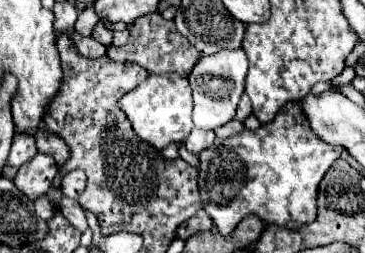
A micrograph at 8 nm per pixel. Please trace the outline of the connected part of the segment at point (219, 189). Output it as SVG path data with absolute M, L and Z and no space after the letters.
M286 103L274 121L256 131L216 139L200 153L200 197L204 211L226 237L246 215L258 215L268 225L300 229L316 219L316 193L322 177L344 149L318 139L298 105Z

